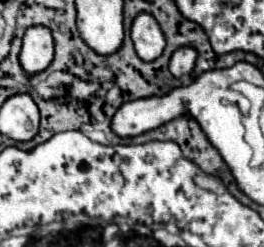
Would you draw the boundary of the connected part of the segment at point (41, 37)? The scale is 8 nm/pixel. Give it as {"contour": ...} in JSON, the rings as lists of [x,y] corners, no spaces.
{"contour":[[[29,27],[23,37],[23,47],[19,53],[21,69],[27,77],[33,77],[49,67],[53,61],[53,37],[47,27]]]}

